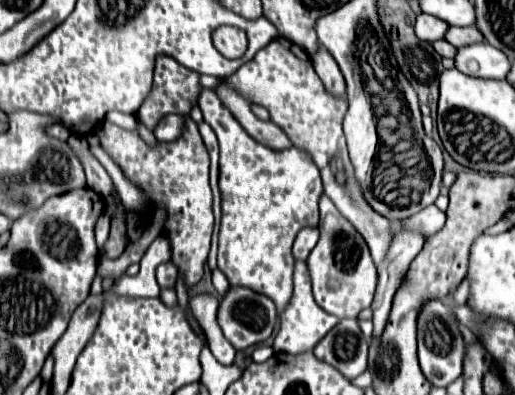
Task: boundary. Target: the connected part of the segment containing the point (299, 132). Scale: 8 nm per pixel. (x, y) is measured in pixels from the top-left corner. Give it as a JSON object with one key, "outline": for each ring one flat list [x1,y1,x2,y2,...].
{"outline":[[277,38,269,42,265,48,261,48,251,62,243,64,231,76,219,78,219,82,227,84,253,104,267,108,271,122,277,124,297,148,311,154,313,162,321,172,325,194,331,198,337,210,355,226,355,230,365,238,373,262,381,264,385,252,391,246,389,220,381,218,381,214,371,210,365,198,361,198,361,190,353,176,353,166,347,156,345,136,341,128,343,116,347,112,347,98,333,96,325,90,323,82,319,80,317,72,311,66,307,52,297,44,289,42,287,38,281,40]]}

